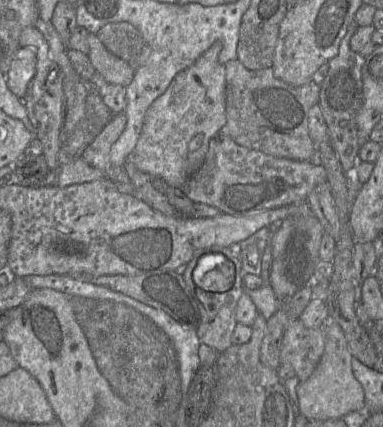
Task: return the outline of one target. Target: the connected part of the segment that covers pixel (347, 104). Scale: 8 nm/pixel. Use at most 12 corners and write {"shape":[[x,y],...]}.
{"shape":[[350,40],[328,61],[319,105],[343,171],[360,148],[356,118],[363,103],[359,52]]}

